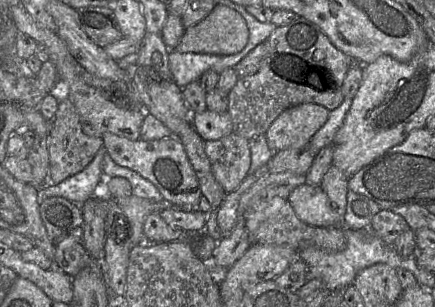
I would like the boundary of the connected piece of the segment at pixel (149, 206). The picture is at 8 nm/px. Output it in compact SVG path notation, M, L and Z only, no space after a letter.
M131 195L124 199L115 199L126 215L130 225L130 248L145 243L143 226L148 215L164 209L180 209L167 200L159 202Z

